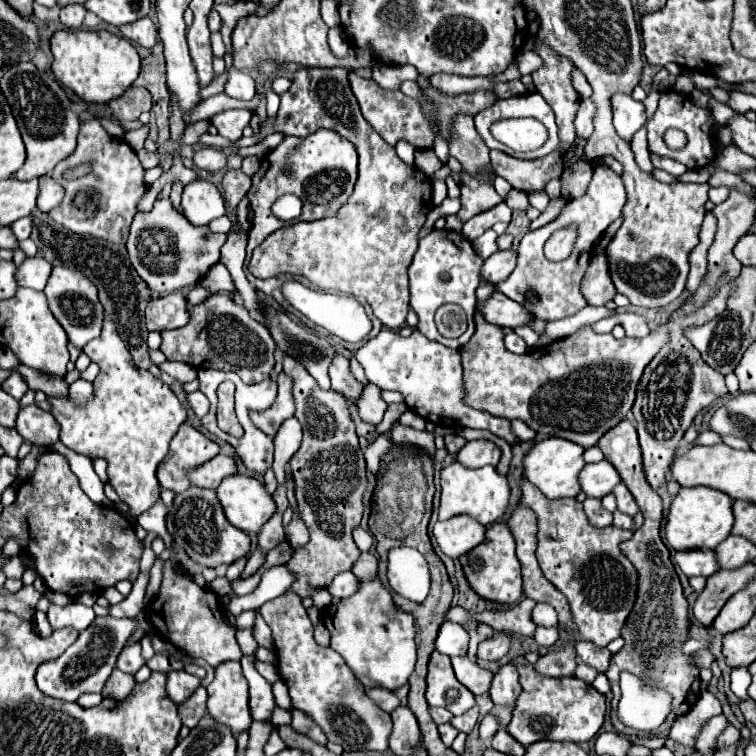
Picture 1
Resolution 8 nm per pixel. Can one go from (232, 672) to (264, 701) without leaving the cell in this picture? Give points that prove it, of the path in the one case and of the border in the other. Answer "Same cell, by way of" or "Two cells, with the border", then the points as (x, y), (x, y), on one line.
Two cells, with the border (240, 662), (243, 669), (244, 677), (247, 679), (249, 685), (250, 713), (252, 714), (252, 717), (254, 719)

